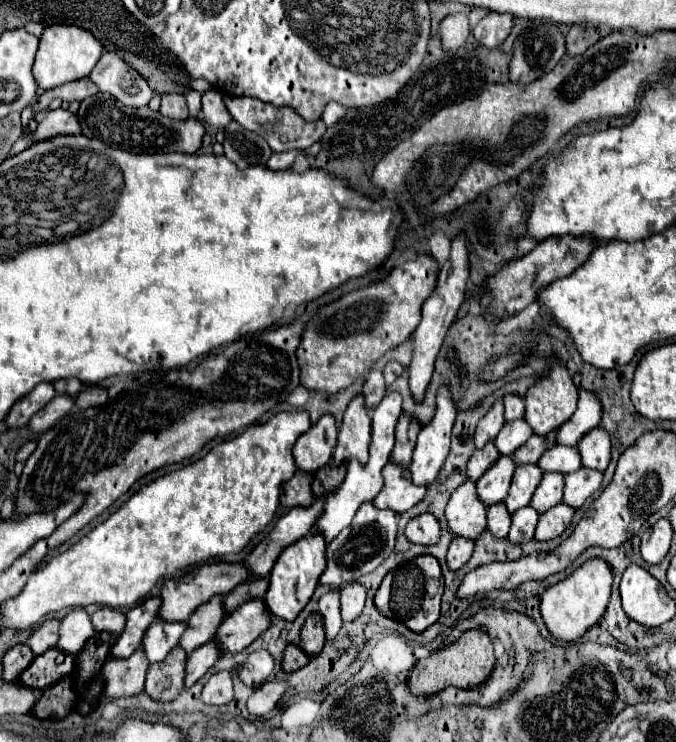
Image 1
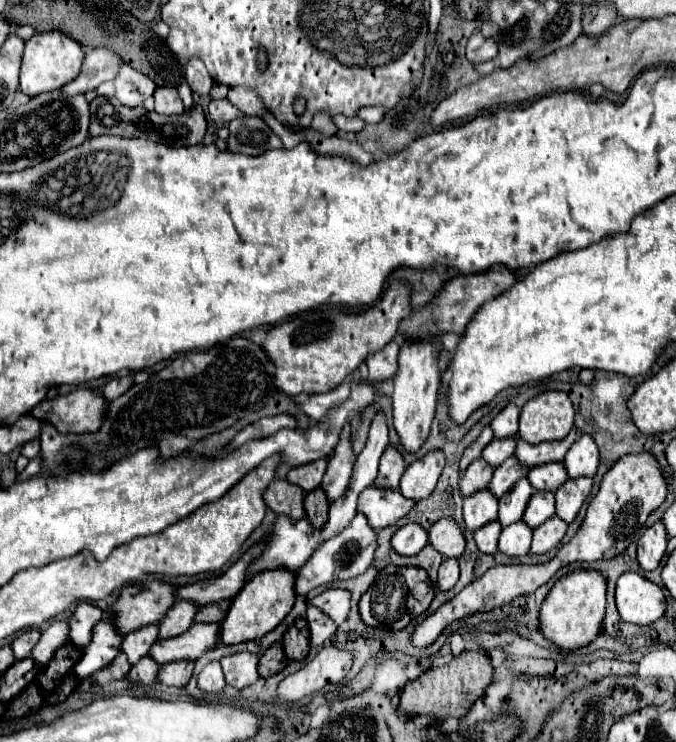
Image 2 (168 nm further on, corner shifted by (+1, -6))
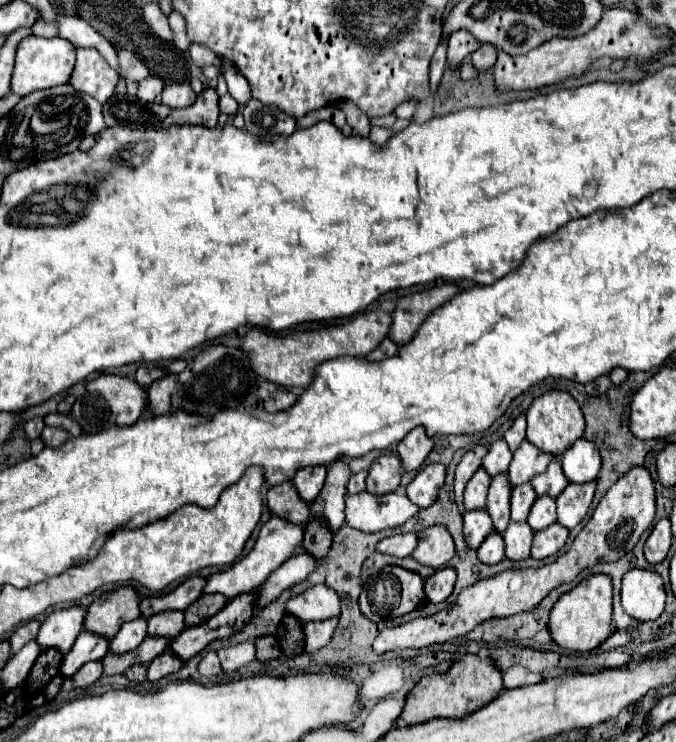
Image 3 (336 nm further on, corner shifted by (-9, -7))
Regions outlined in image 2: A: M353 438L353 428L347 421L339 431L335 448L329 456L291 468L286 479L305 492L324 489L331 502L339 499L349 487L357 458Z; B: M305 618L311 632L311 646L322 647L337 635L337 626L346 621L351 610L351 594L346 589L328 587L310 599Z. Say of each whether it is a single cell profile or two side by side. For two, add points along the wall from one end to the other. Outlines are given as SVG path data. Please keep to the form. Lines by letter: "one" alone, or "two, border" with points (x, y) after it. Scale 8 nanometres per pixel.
A: two, border (329, 456), (327, 468), (321, 478), (321, 487)
B: two, border (310, 604), (317, 606), (336, 626)

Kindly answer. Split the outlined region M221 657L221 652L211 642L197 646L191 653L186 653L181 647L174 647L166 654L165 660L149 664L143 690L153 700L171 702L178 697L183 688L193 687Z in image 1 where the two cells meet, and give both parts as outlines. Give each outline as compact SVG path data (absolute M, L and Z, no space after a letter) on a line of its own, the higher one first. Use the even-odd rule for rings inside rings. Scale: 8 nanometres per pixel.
M211 642L197 646L197 649L188 653L185 663L184 688L193 687L221 657L221 652Z
M174 647L166 654L165 660L149 664L145 690L153 700L171 702L184 688L185 663L188 653L181 647Z

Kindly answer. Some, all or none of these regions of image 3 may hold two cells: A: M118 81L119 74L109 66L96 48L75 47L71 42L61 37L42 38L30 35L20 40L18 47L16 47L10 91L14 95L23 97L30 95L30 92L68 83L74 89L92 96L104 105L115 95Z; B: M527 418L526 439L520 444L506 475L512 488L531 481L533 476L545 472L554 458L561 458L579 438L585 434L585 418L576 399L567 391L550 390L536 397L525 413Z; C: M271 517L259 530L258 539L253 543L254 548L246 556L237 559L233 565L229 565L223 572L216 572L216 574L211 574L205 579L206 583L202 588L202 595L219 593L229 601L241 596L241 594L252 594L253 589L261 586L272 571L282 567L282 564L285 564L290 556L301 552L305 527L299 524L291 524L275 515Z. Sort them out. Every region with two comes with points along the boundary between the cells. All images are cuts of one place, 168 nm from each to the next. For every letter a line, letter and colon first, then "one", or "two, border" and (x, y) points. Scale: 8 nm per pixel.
A: two, border (76, 47), (73, 68), (69, 74), (68, 82)
B: two, border (526, 439), (539, 450), (548, 453), (553, 458)
C: one

